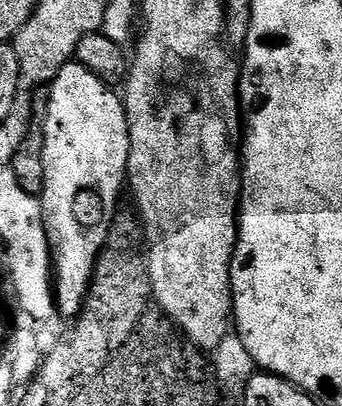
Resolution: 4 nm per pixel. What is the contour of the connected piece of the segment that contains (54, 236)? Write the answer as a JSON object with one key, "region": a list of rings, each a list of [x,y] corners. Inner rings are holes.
{"region":[[[77,61],[66,64],[50,86],[52,92],[44,126],[44,234],[48,236],[48,245],[54,256],[54,298],[59,314],[75,317],[84,306],[88,288],[92,285],[92,270],[108,239],[112,216],[118,210],[116,198],[120,195],[120,186],[123,188],[126,183],[130,133],[121,96],[83,64]]]}

